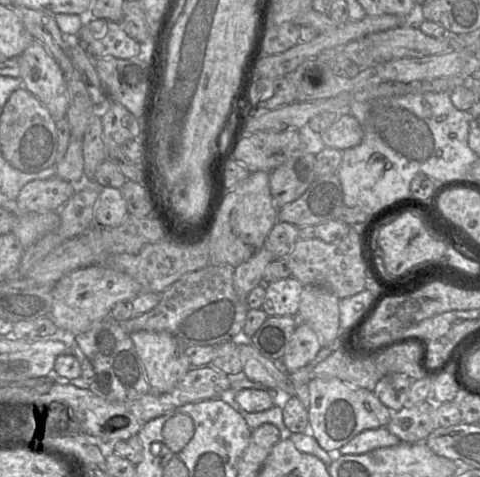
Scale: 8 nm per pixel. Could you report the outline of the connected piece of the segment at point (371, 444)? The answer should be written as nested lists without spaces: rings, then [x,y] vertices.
[[[386,427],[364,430],[339,449],[342,455],[364,454],[377,448],[391,447],[401,440]]]

